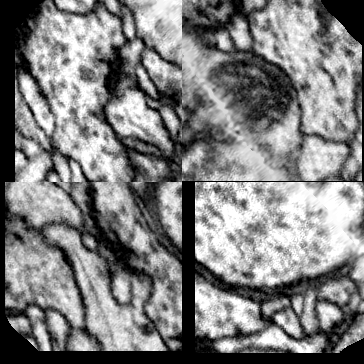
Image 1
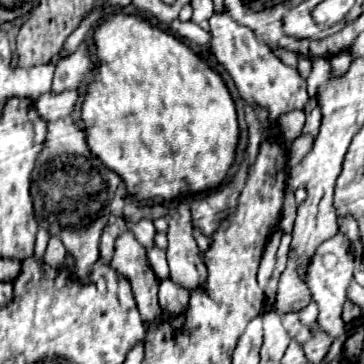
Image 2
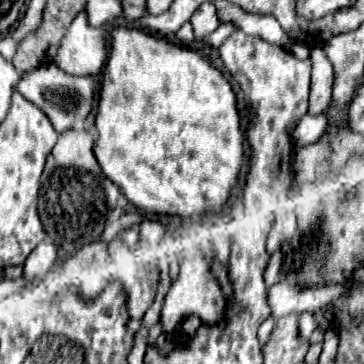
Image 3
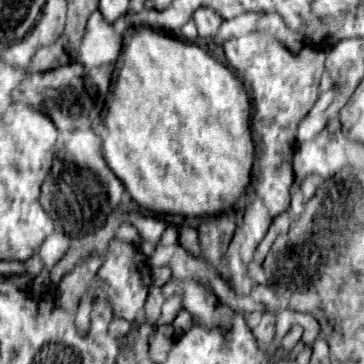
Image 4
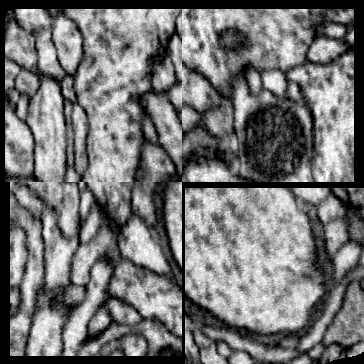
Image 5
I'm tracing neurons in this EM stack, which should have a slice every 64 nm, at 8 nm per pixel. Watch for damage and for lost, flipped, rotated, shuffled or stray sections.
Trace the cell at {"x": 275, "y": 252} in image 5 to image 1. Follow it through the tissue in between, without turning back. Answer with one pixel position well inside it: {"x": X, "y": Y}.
{"x": 248, "y": 210}

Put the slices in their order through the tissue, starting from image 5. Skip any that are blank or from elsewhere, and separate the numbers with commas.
5, 2, 1, 3, 4

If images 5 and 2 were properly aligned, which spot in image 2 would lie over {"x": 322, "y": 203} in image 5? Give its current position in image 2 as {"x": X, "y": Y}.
{"x": 56, "y": 117}

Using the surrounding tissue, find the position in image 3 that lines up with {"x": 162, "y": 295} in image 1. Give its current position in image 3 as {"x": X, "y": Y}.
{"x": 280, "y": 106}

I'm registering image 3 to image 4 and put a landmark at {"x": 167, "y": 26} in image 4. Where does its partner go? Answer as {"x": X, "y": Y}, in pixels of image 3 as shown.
{"x": 161, "y": 30}

